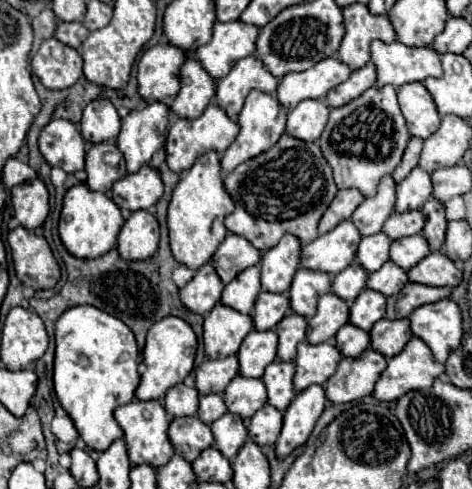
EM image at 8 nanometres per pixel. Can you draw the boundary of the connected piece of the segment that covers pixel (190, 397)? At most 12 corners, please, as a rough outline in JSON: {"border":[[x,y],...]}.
{"border":[[184,383],[164,397],[170,417],[192,417],[198,391]]}

